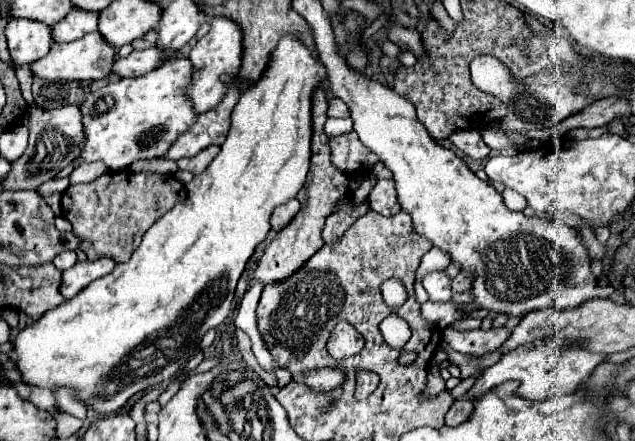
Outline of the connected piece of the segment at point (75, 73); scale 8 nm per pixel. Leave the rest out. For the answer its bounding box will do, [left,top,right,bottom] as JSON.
[30,32,116,82]

